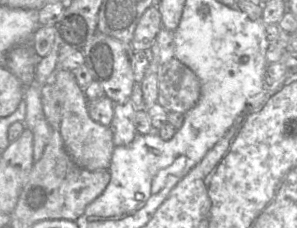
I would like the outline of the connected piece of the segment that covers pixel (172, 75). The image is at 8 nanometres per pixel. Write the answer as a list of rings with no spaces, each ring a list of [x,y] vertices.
[[[175,57],[160,68],[157,102],[168,112],[187,113],[201,95],[197,75]]]

